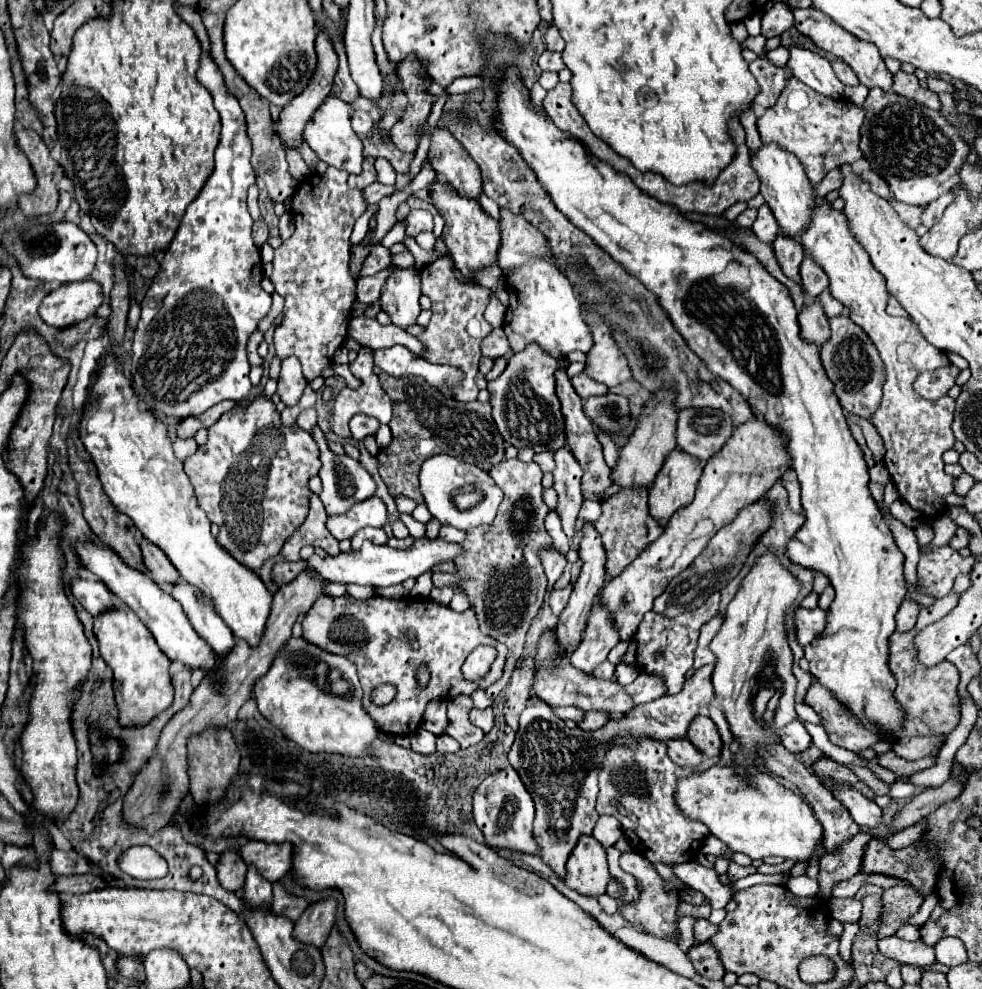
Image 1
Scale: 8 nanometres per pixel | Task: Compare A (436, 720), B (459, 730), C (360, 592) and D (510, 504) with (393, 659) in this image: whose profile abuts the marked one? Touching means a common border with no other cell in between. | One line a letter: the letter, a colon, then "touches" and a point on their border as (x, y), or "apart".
A: touches (427, 705)
B: touches (458, 695)
C: touches (359, 599)
D: touches (496, 641)

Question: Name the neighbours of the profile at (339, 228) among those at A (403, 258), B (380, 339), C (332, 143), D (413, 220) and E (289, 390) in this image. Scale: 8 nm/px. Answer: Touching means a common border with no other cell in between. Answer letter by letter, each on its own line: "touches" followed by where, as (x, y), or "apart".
A: apart
B: touches (348, 326)
C: touches (340, 169)
D: apart
E: touches (300, 365)

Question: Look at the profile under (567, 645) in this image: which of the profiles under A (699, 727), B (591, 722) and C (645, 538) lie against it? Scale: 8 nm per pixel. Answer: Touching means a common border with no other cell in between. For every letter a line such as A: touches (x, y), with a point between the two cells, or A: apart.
A: apart
B: apart
C: touches (602, 545)

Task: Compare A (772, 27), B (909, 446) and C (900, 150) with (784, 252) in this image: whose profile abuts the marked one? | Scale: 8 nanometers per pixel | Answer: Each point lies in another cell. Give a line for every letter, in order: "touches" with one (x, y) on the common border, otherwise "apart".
A: apart
B: touches (802, 246)
C: apart

